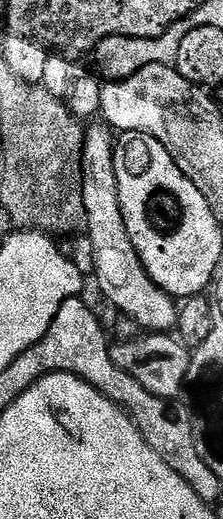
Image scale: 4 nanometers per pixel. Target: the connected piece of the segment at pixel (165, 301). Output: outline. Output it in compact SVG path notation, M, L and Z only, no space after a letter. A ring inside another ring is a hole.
M89 126L85 132L85 143L81 153L81 191L83 192L83 208L87 212L87 235L89 246L93 249L93 270L97 273L97 286L101 294L117 310L122 310L133 322L138 322L145 332L169 332L177 325L178 303L166 290L159 288L151 280L151 276L143 268L135 248L131 244L131 236L127 232L127 224L123 220L123 212L119 204L119 188L115 180L115 160L113 159L114 135L110 127Z

